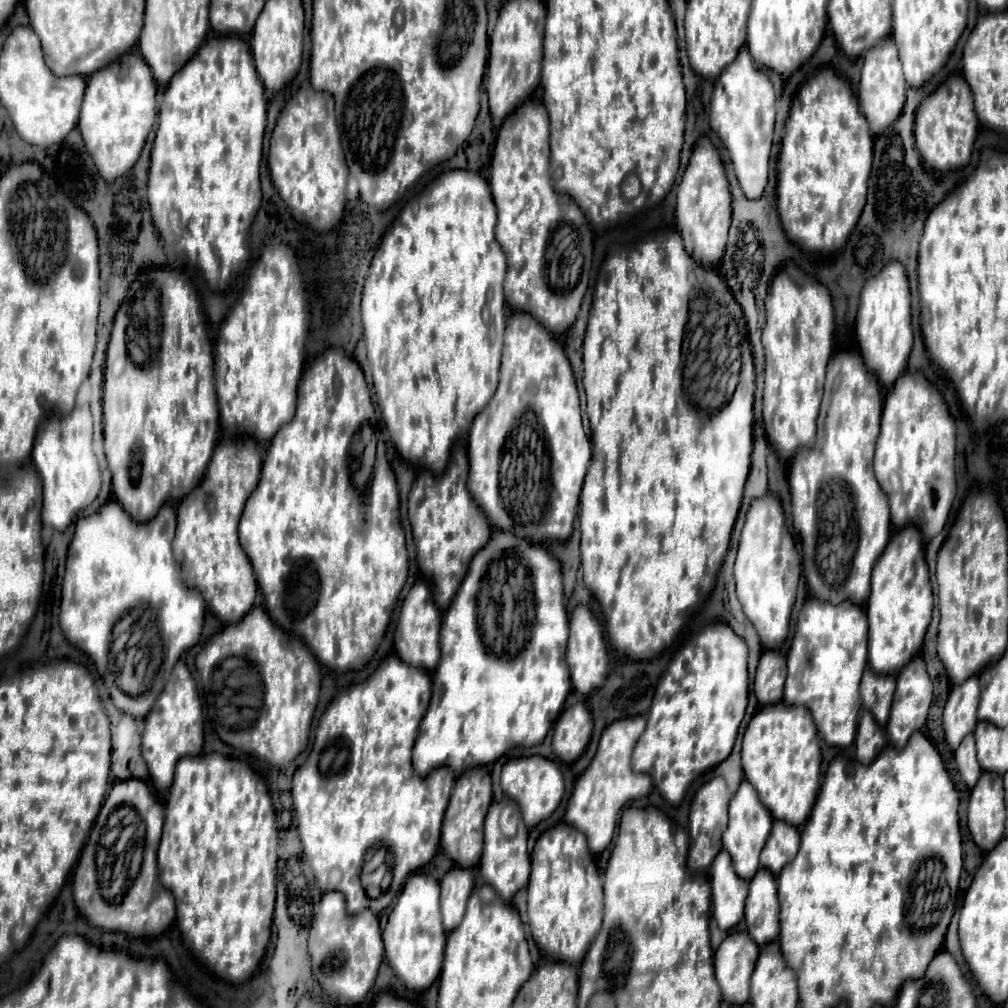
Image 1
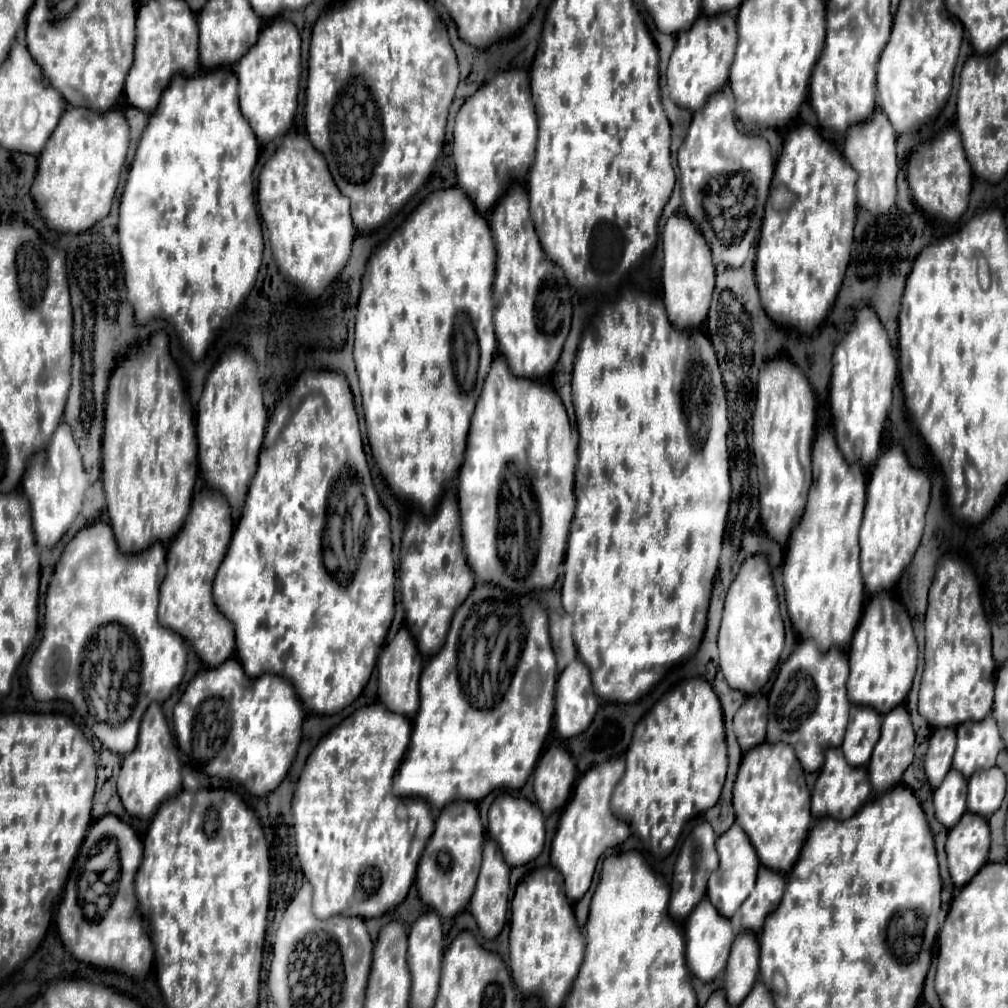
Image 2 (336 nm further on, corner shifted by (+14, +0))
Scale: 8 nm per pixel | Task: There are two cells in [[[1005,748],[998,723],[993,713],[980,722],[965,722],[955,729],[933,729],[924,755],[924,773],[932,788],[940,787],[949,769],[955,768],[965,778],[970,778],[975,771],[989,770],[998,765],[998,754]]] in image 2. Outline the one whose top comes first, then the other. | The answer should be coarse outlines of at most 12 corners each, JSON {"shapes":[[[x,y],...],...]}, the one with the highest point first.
{"shapes":[[[993,713],[956,726],[952,768],[965,778],[998,765]],[[933,729],[924,773],[940,787],[952,769],[955,729]]]}

